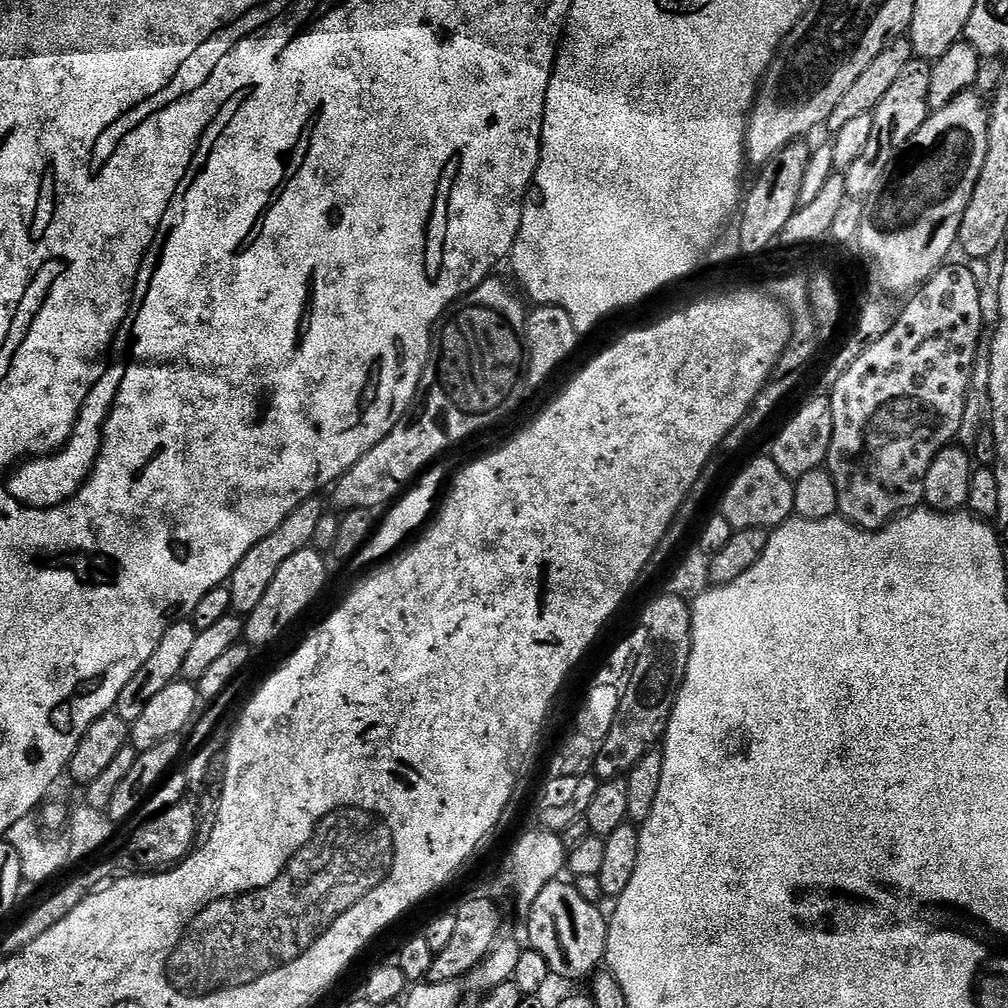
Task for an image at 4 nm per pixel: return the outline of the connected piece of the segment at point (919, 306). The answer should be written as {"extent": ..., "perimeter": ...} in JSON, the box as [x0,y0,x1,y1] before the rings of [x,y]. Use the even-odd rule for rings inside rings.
{"extent":[826,263,983,530],"perimeter":[[[945,263],[936,269],[930,279],[925,280],[919,288],[907,297],[908,305],[899,310],[896,321],[888,334],[883,335],[869,345],[868,349],[842,376],[830,391],[832,413],[834,414],[834,438],[830,442],[830,450],[826,461],[826,470],[832,476],[836,487],[836,506],[843,519],[852,521],[858,528],[875,530],[896,519],[897,516],[915,510],[924,504],[924,483],[926,470],[930,470],[930,462],[941,450],[949,447],[957,439],[959,427],[962,426],[962,412],[965,409],[966,388],[969,385],[971,368],[974,366],[978,349],[979,334],[983,328],[982,309],[979,305],[981,290],[968,269],[967,263]]]}

